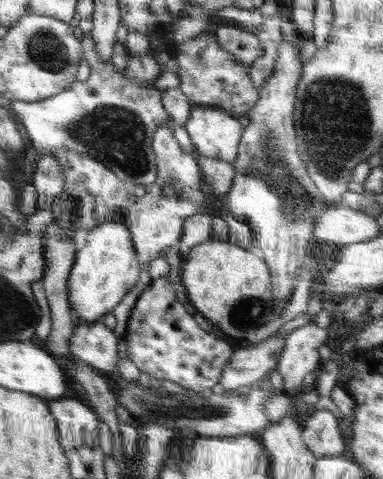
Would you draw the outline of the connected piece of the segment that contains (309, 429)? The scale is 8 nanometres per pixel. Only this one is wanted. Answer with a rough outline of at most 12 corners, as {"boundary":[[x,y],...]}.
{"boundary":[[329,410],[308,416],[302,441],[314,457],[340,456],[346,437]]}

